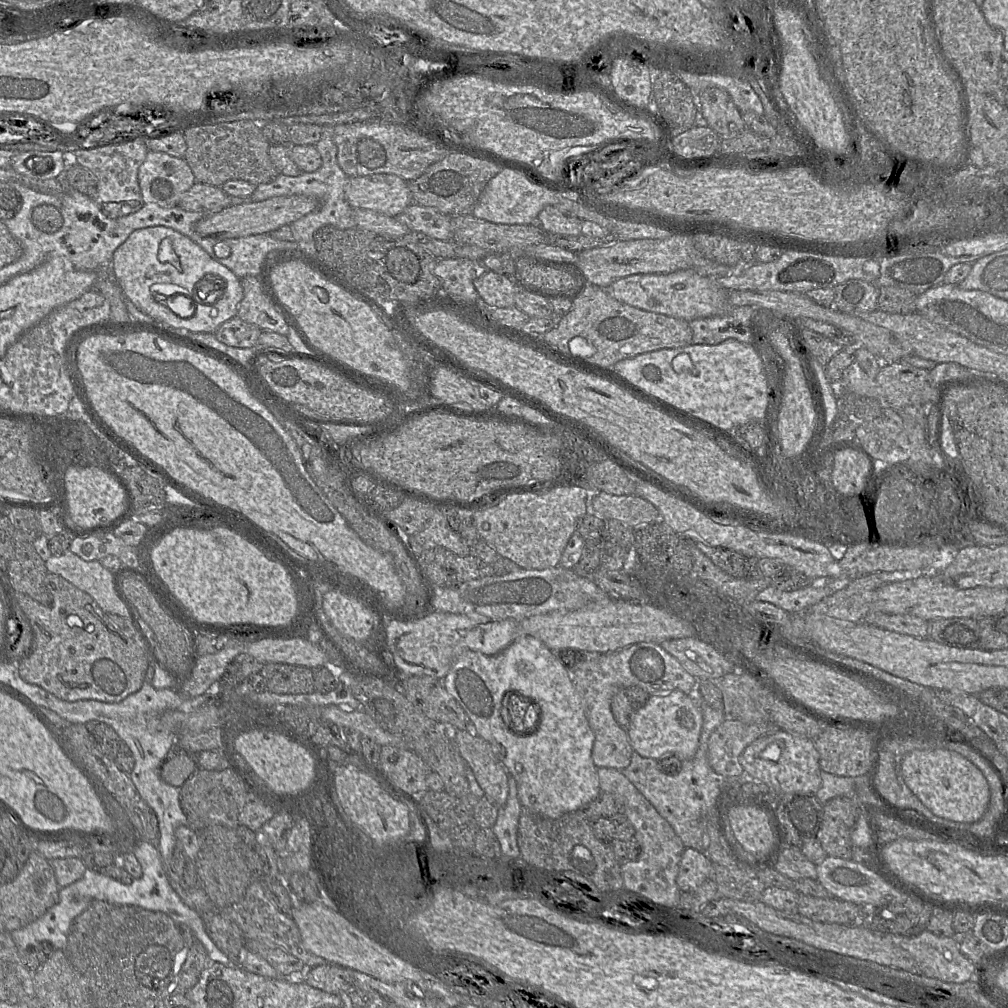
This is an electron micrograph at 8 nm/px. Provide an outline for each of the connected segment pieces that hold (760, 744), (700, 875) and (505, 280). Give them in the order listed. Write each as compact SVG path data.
M783 729L762 735L751 742L740 755L740 763L747 779L760 781L778 794L815 794L822 784L819 753L813 740L795 736Z
M685 848L680 859L677 875L677 886L680 891L693 891L710 878L711 865L712 862L705 852Z
M481 271L474 286L484 308L510 307L514 305L517 287L510 276L494 271Z

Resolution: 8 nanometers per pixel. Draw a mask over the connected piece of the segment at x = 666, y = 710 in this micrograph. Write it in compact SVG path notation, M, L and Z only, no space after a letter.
M680 690L666 691L666 695L650 695L647 702L635 709L627 735L633 751L644 758L659 759L665 754L673 754L682 761L692 759L698 749L703 725L703 715L699 703Z

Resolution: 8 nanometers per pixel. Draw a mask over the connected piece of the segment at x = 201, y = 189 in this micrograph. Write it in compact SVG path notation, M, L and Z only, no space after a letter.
M195 182L185 191L178 202L186 211L216 213L231 205L231 196L222 187Z

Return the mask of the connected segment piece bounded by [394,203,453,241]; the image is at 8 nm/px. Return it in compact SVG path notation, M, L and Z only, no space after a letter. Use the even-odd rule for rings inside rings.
M411 203L399 216L394 217L411 231L422 232L438 240L453 240L451 217L436 208Z

